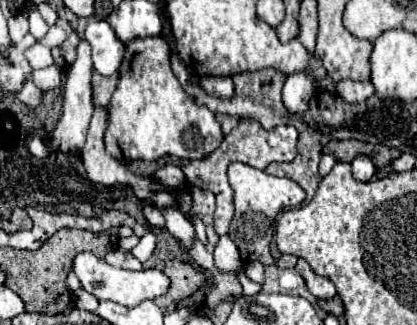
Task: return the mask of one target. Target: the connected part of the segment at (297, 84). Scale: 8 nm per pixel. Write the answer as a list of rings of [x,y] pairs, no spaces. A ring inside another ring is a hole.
[[[305,73],[289,75],[283,85],[283,103],[291,113],[303,113],[307,111],[309,99],[315,93],[311,79]]]

